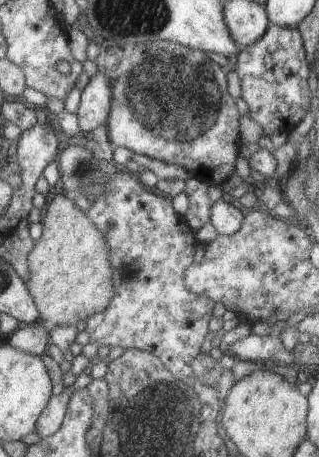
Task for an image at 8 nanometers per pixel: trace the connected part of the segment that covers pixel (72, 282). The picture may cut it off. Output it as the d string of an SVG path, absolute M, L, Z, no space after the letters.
M60 193L52 199L52 203L45 208L46 214L42 218L43 233L35 243L34 249L28 255L30 279L27 289L39 310L39 320L49 328L76 325L92 315L104 312L110 306L113 293L113 271L110 265L110 251L106 245L106 238L96 225L84 215L84 211L76 205L69 195Z

